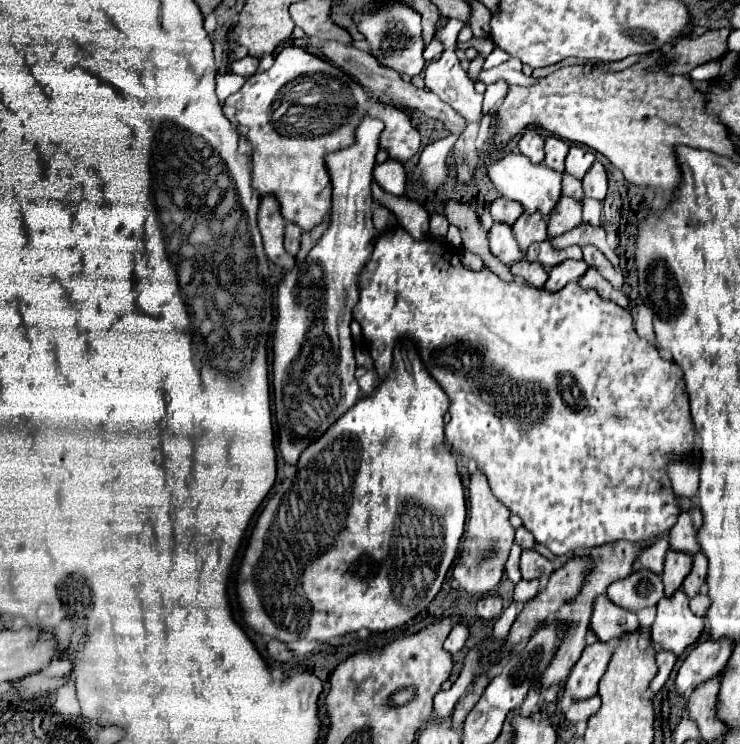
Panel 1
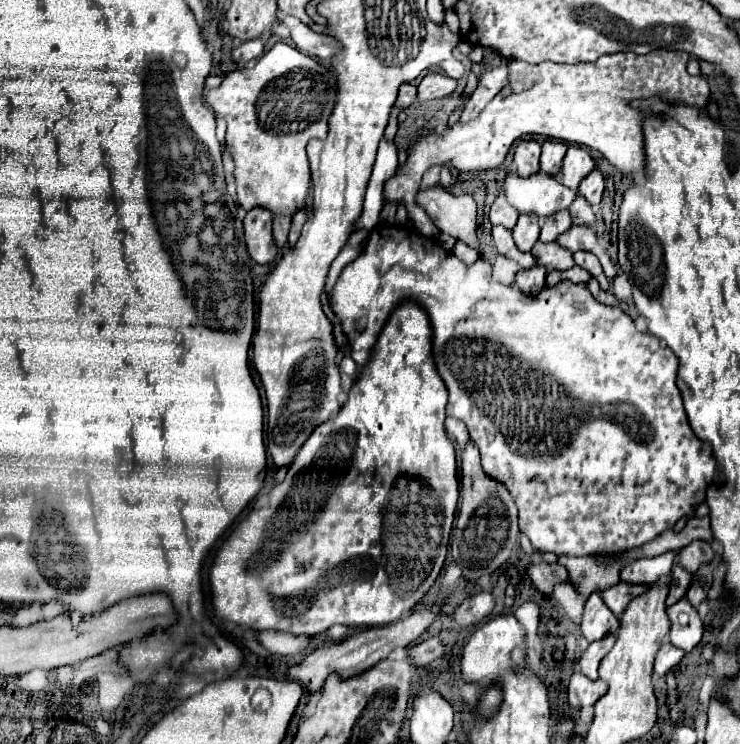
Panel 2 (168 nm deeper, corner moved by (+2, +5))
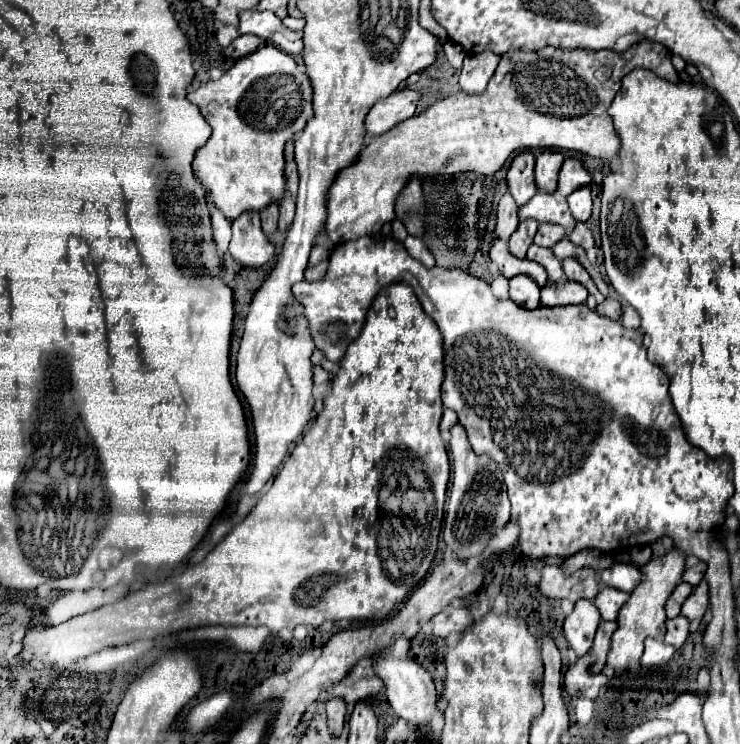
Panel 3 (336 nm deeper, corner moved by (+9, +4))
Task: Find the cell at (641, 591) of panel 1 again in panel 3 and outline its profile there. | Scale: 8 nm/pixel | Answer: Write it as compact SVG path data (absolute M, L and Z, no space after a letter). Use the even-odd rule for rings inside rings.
M603 588L599 590L599 594L595 596L595 606L601 612L603 620L615 620L619 608L629 600L627 592L621 592L617 588Z

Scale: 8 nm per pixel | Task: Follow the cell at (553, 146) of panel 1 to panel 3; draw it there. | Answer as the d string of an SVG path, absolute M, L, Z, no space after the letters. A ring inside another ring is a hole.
M543 150L535 162L535 182L541 192L553 192L557 188L557 174L563 164L563 154L555 150Z

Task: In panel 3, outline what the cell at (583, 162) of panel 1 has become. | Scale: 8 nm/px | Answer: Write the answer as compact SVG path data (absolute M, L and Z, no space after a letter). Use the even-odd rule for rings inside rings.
M565 158L561 172L559 172L559 184L557 184L555 194L569 196L573 190L577 190L577 186L581 188L585 184L591 184L591 176L583 168L583 164L577 158Z

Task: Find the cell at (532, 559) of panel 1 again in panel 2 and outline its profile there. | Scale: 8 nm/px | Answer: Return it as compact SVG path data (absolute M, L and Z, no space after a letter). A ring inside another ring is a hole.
M536 563L528 567L528 575L532 579L532 583L536 585L536 589L544 595L550 595L556 583L566 583L568 579L568 571L560 565L560 563Z

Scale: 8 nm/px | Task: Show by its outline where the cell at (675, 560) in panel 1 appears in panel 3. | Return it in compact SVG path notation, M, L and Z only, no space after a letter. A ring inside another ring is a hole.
M685 582L677 584L677 588L673 590L673 594L669 596L669 600L667 600L667 604L665 604L667 618L675 618L675 616L681 612L681 604L685 602L685 598L689 596L691 590L693 590L691 584L685 584Z

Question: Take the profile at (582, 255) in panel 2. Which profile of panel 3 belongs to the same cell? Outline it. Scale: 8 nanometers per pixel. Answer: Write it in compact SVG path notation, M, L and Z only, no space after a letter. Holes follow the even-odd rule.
M567 258L565 262L563 262L563 270L565 270L565 276L569 278L569 280L575 280L575 282L581 282L587 290L589 290L589 294L593 294L595 296L595 300L597 302L603 302L605 300L605 296L597 290L597 286L595 286L595 282L593 282L593 278L589 276L589 272L575 260L575 258Z

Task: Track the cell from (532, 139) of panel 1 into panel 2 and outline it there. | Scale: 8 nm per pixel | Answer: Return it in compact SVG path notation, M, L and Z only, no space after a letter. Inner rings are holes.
M522 141L514 153L516 173L524 179L532 177L534 173L540 171L538 159L540 159L540 143L538 141Z

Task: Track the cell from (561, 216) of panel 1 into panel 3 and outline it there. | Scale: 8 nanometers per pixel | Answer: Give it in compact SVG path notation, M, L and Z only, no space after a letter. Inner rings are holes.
M539 224L539 230L535 234L535 244L551 248L563 236L565 236L565 228L561 228L559 224Z

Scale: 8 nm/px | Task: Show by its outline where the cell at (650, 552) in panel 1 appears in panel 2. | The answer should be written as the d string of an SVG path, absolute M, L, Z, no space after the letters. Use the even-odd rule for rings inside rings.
M674 551L662 553L662 555L658 555L658 557L644 557L644 559L640 559L640 561L632 561L632 563L628 563L628 565L622 567L620 579L626 581L626 583L652 585L652 583L656 583L660 577L670 575L672 559L674 559Z

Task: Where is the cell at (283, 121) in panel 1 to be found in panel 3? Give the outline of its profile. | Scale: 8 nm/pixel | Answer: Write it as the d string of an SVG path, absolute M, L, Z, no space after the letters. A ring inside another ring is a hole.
M273 44L257 48L253 54L241 58L231 70L227 70L219 80L201 84L195 92L187 94L207 124L213 128L209 142L197 150L195 174L199 176L205 190L213 192L215 206L223 210L227 218L237 218L247 210L263 210L271 202L279 202L285 196L285 144L293 140L295 134L305 130L307 122L313 118L313 86L305 72L299 70L297 62L283 54L283 50Z

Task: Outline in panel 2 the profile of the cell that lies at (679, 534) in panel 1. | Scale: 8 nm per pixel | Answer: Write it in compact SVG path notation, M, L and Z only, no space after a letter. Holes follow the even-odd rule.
M694 541L692 545L684 547L680 551L680 565L688 571L688 573L696 573L700 565L710 563L714 559L712 547L704 541Z

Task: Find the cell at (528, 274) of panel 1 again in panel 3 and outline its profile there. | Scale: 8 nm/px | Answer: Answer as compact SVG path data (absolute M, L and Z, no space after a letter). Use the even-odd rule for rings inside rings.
M527 274L513 276L509 280L509 298L523 308L537 308L539 306L539 286Z

